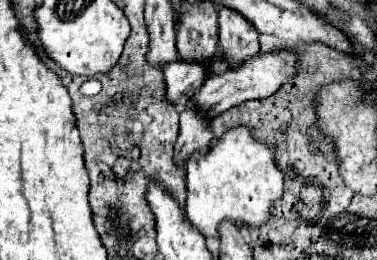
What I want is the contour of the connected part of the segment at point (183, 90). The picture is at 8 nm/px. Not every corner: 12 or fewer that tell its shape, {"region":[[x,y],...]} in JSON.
{"region":[[197,62],[165,66],[167,98],[187,104],[205,82]]}

